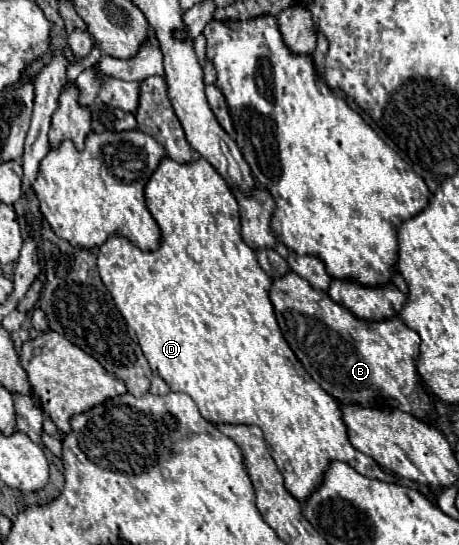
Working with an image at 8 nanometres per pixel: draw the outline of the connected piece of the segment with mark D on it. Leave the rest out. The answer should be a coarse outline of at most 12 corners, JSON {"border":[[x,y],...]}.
{"border":[[163,158],[161,246],[97,268],[155,376],[259,426],[293,498],[367,478],[287,346],[215,168]]}

